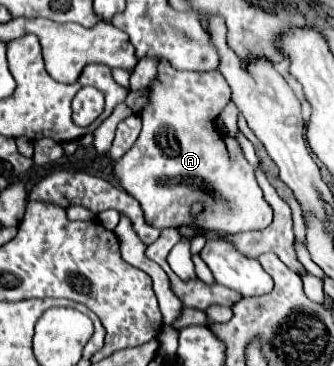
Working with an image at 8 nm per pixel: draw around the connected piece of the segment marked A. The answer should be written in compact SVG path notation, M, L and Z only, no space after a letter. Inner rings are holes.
M164 58L160 60L156 80L150 84L148 104L142 110L142 132L132 150L118 158L112 168L120 186L140 202L146 224L152 224L154 228L176 228L178 224L192 224L204 230L222 230L228 234L262 230L270 224L272 208L262 196L254 168L244 158L238 142L230 136L222 136L216 130L216 118L228 102L230 86L218 70L180 72ZM196 202L200 202L204 210L198 216L192 216L192 204Z

